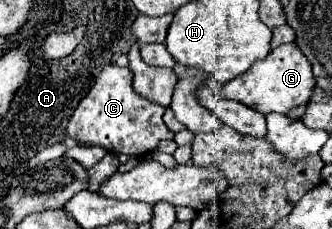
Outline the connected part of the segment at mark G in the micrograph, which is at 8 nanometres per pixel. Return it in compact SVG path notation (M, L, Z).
M287 43L271 49L269 55L253 63L249 71L225 83L219 89L219 97L239 101L263 115L267 113L287 115L291 109L307 105L309 99L313 97L313 91L315 91L315 79L313 79L311 63L305 59L303 51L295 43Z

